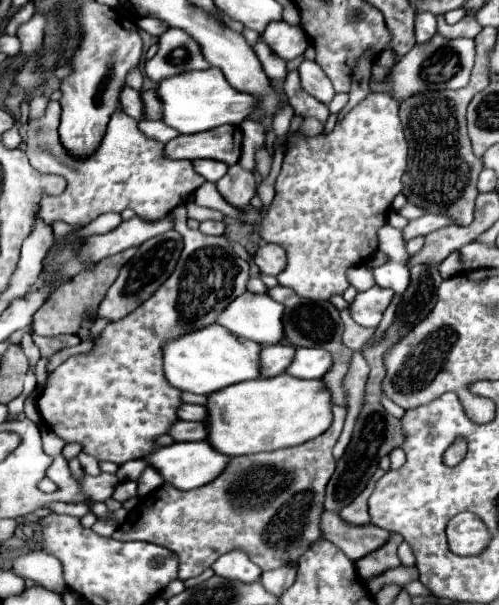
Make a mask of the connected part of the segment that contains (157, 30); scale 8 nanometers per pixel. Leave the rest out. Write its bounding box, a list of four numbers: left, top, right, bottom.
[139,18,167,37]

